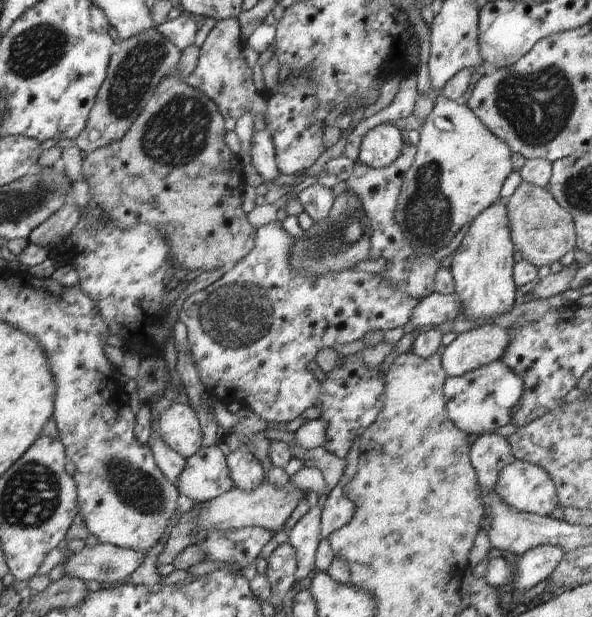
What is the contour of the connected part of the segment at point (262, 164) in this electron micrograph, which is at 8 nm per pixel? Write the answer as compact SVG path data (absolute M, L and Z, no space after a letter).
M266 130L254 131L250 155L251 164L264 183L271 185L282 174L276 165L276 150L272 143L272 136Z

